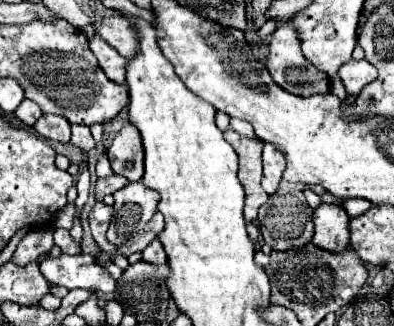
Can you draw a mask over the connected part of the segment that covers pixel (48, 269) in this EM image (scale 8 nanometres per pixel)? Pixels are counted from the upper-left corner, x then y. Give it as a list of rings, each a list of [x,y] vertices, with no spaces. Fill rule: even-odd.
[[[60,255],[48,257],[40,263],[40,271],[50,285],[62,285],[66,289],[96,289],[110,293],[116,289],[116,281],[106,269],[98,267],[92,255]]]

